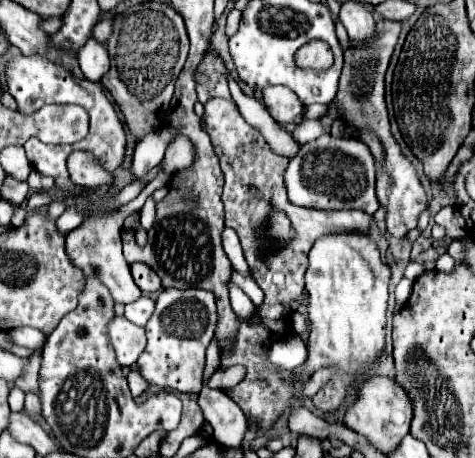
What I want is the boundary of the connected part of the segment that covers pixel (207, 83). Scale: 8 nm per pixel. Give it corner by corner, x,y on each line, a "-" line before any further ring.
208,51
196,69
196,83
198,83
196,91
198,91
200,103
208,103
214,97
230,99
226,73
228,73
228,69
222,63
222,59
216,53

